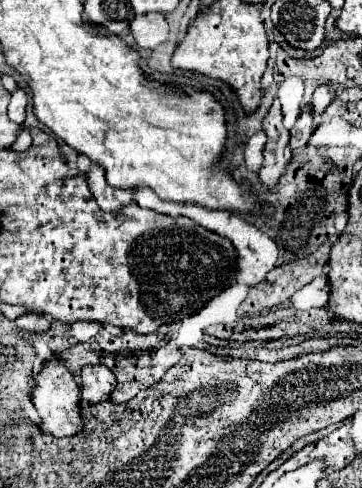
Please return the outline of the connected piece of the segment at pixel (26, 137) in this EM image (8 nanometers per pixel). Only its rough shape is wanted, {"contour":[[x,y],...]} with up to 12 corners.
{"contour":[[21,126],[10,150],[24,152],[31,146],[29,129]]}

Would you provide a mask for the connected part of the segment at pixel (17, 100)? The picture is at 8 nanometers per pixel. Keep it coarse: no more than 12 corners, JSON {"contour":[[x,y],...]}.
{"contour":[[17,88],[9,102],[9,120],[25,122],[27,96]]}

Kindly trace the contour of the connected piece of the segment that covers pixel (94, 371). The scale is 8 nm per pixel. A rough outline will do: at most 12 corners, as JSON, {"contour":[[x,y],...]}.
{"contour":[[103,364],[83,366],[81,398],[101,402],[115,388]]}

